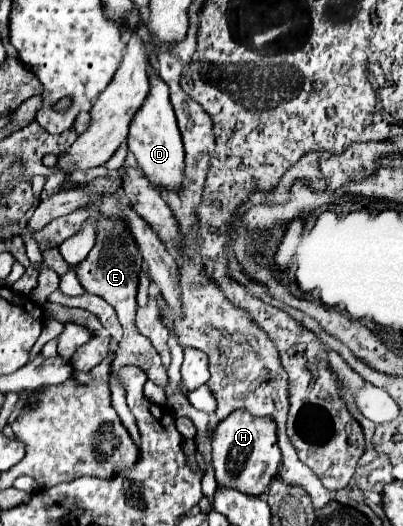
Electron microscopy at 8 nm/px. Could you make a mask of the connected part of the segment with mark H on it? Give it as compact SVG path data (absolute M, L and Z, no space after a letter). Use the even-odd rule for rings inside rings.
M233 410L213 430L213 468L217 482L245 490L245 494L263 494L277 474L281 450L277 446L277 424L267 416L253 416L247 410Z

